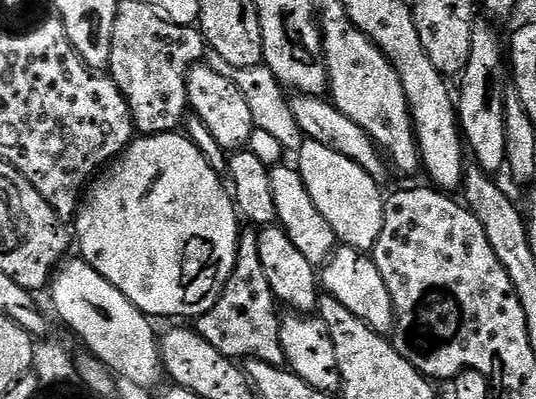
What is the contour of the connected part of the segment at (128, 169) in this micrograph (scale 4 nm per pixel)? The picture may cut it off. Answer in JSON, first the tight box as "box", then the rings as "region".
{"box":[74,131,242,319],"region":[[[173,131],[137,136],[132,144],[124,150],[122,156],[113,160],[89,184],[82,198],[82,204],[74,218],[74,226],[76,225],[74,237],[75,240],[76,237],[80,240],[79,256],[82,260],[90,267],[94,267],[94,271],[98,271],[98,275],[102,275],[102,279],[114,283],[114,287],[118,287],[118,291],[122,291],[122,295],[126,295],[126,299],[130,299],[130,303],[137,305],[144,314],[152,319],[157,319],[156,317],[189,317],[189,319],[195,319],[206,315],[206,311],[210,311],[214,307],[214,303],[218,303],[218,299],[224,294],[226,283],[234,271],[236,250],[240,244],[242,232],[233,194],[229,192],[226,185],[226,190],[224,190],[219,175],[212,170],[211,163],[200,154],[199,147],[190,138],[183,137],[182,134],[183,132]]]}

